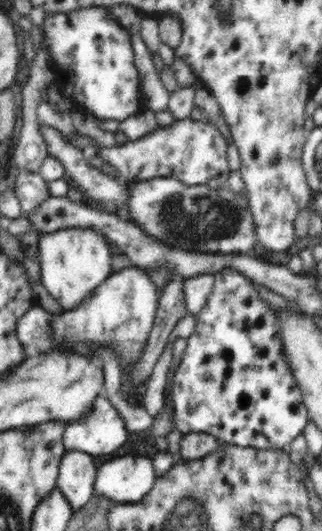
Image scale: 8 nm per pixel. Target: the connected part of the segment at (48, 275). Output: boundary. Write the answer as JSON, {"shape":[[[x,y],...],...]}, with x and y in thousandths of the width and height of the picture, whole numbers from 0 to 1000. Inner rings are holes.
{"shape":[[[224,427],[134,439],[115,454],[115,497],[124,531],[193,580],[236,580],[273,563],[295,542],[348,512],[348,486],[363,476],[286,427]]]}

